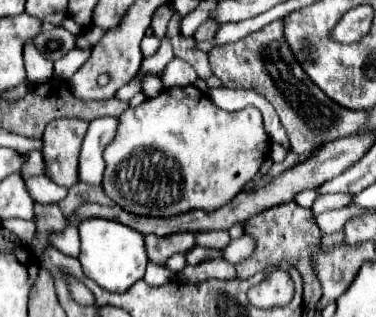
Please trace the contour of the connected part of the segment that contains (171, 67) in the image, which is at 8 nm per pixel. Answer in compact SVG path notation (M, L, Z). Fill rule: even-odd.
M173 58L160 76L164 88L193 85L197 79L194 68L180 58Z

